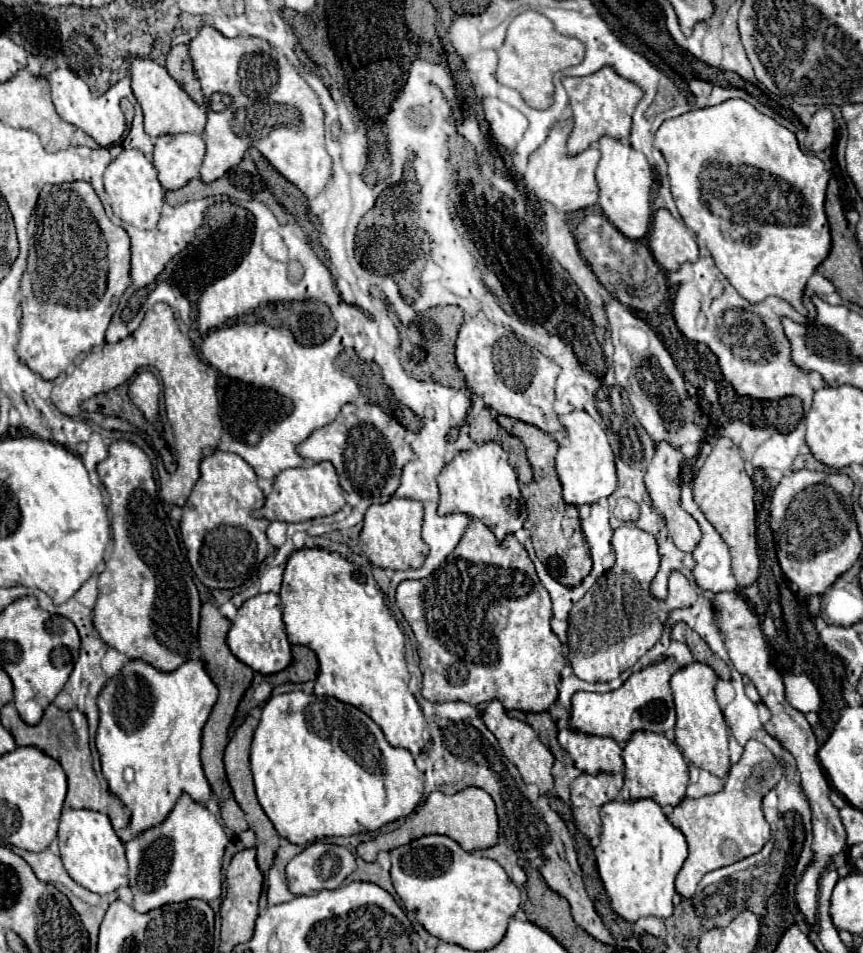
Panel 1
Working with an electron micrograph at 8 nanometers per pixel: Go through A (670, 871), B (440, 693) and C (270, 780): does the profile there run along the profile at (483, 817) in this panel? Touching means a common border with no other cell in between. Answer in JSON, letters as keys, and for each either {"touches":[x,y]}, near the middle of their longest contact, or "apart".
{"A":"apart","B":"apart","C":{"touches":[413,811]}}

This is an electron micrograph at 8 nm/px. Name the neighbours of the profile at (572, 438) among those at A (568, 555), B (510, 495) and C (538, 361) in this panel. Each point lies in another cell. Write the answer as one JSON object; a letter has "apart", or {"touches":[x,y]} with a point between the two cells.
{"A":{"touches":[560,480]},"B":"apart","C":{"touches":[560,422]}}

